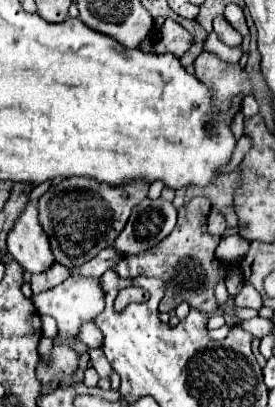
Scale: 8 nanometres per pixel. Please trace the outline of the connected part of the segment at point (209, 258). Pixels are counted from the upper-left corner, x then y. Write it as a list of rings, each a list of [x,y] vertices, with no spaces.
[[[204,196],[192,198],[178,210],[178,224],[168,234],[168,238],[158,242],[158,246],[154,246],[154,250],[148,250],[146,254],[138,254],[134,258],[122,258],[114,270],[122,278],[154,276],[166,282],[170,288],[170,304],[168,308],[160,308],[160,312],[172,312],[182,302],[188,302],[190,308],[196,308],[204,314],[216,312],[218,302],[214,298],[214,288],[220,280],[228,278],[230,266],[224,266],[214,254],[218,238],[206,232],[208,214],[210,214],[210,200]]]

